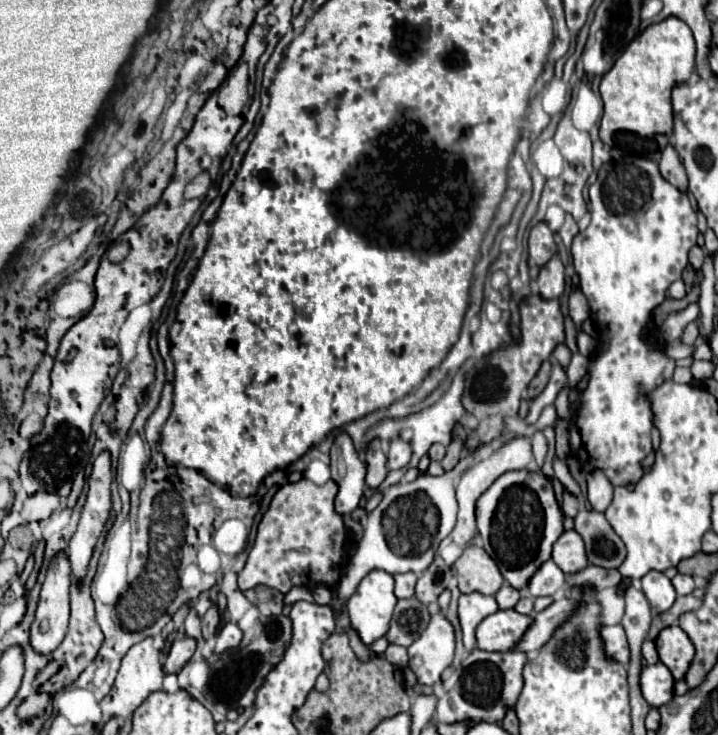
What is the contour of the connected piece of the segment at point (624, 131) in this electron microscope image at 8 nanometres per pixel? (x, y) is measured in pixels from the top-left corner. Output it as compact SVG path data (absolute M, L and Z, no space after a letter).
M667 17L661 23L649 25L629 43L625 53L601 81L601 99L605 103L599 129L601 141L629 155L659 161L663 147L667 147L673 133L671 91L675 83L689 81L693 67L695 39L687 23L677 17Z

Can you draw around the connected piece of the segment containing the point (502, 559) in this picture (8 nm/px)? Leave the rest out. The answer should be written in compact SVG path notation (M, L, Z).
M507 471L503 473L479 499L477 499L477 529L483 539L483 549L487 555L497 563L501 575L509 581L515 589L525 589L531 581L531 575L539 569L541 563L551 559L551 547L563 533L563 513L555 501L551 481L541 473L521 471Z

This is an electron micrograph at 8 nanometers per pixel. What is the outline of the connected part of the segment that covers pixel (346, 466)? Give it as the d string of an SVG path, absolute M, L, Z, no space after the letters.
M339 433L331 447L331 479L337 483L339 493L335 497L335 511L339 515L351 515L363 497L367 465L359 459L353 441L347 433Z

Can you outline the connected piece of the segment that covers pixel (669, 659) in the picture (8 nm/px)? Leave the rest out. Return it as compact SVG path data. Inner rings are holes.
M665 627L655 639L659 661L669 667L673 677L679 681L689 669L695 655L695 647L681 627Z

